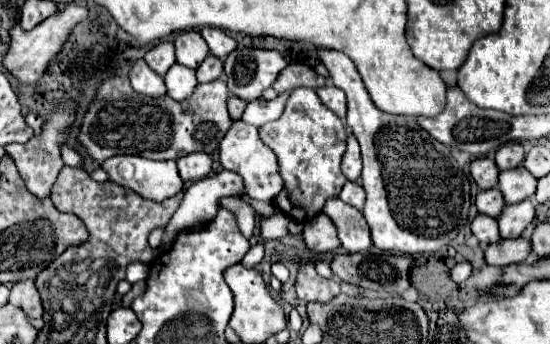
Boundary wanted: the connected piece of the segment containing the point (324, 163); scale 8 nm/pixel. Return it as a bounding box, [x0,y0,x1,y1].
[259,87,347,221]

